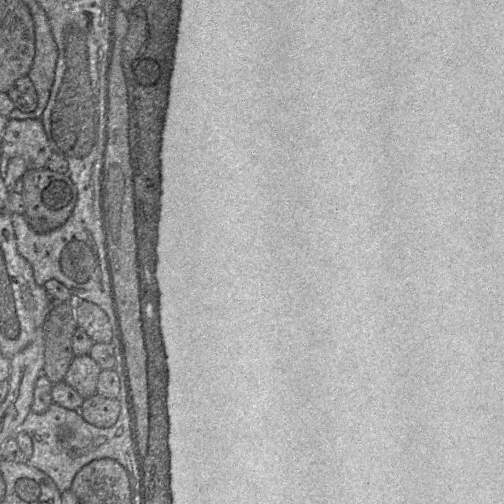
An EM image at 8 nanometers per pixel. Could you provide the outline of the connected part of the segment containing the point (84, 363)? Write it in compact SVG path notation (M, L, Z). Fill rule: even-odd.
M89 355L76 356L69 365L63 382L76 390L83 399L87 399L96 394L100 372L101 368Z

